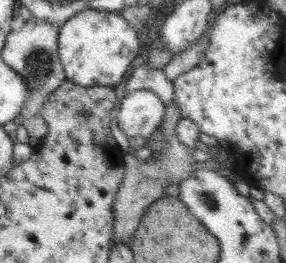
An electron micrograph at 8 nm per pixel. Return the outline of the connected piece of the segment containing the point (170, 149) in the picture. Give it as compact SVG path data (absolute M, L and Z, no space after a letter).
M174 97L171 104L166 108L162 121L163 135L167 139L165 154L159 156L159 158L153 159L151 157L146 163L138 161L133 152L124 154L124 183L117 189L117 195L115 195L115 201L113 201L114 242L127 242L135 234L142 215L151 203L164 196L165 187L181 183L183 179L194 174L193 165L195 165L196 160L193 154L173 134L175 127L177 127L177 121L181 121L181 114L179 114L179 107Z

